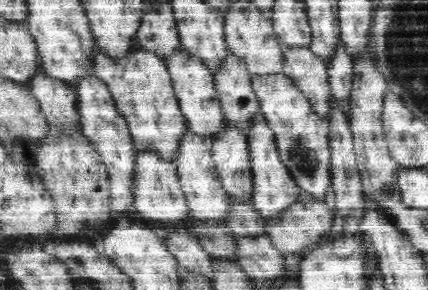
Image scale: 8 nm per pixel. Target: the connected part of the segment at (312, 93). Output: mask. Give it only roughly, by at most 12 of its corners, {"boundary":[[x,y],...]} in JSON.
{"boundary":[[287,49],[284,74],[324,120],[334,98],[325,63]]}

